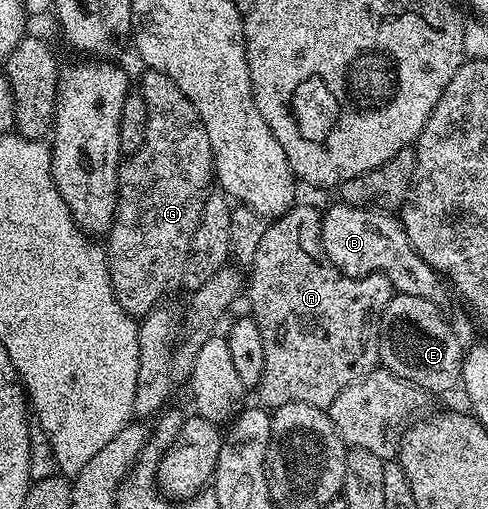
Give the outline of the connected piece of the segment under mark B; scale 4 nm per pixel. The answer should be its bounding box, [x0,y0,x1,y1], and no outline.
[321,204,449,307]

